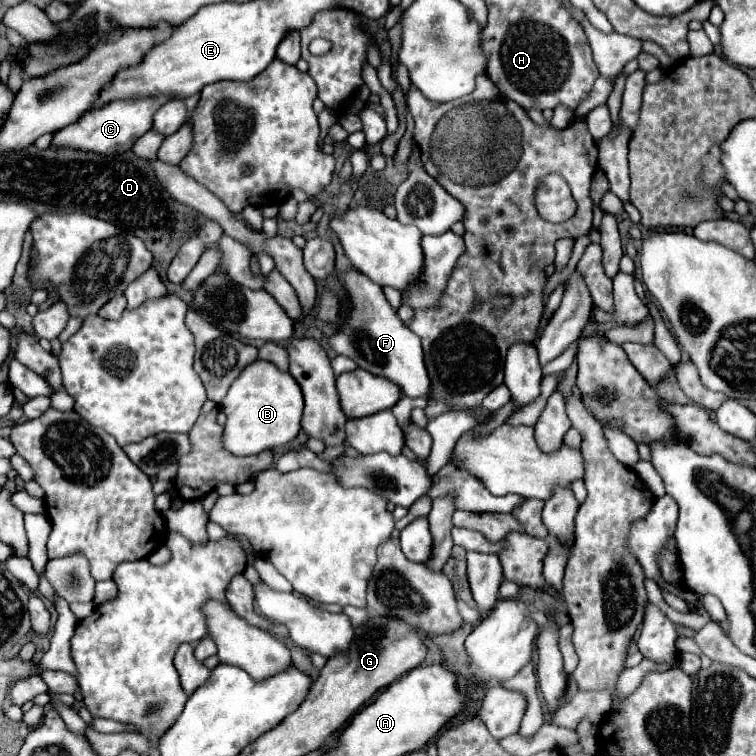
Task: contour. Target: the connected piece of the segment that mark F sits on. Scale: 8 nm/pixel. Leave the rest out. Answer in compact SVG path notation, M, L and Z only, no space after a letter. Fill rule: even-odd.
M357 270L339 272L339 278L351 302L351 310L345 322L341 324L341 328L333 336L329 336L329 346L335 350L335 354L355 360L359 368L375 376L389 378L401 388L405 396L429 398L431 386L429 386L429 376L427 376L425 362L423 362L419 336L415 336L401 322L401 318L397 316L397 310L391 308L379 284L371 282L365 274Z

